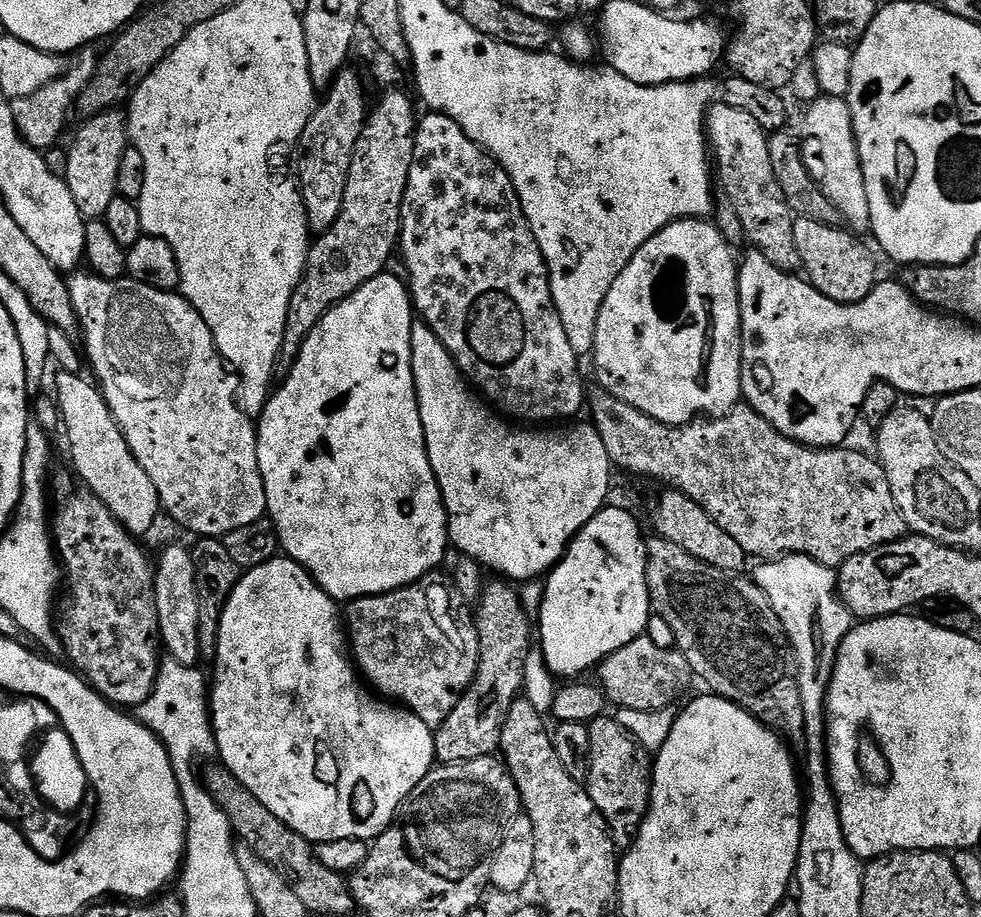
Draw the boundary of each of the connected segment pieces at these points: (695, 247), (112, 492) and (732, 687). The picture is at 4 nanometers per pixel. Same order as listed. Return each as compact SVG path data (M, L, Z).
M704 218L675 220L673 224L666 225L658 234L654 234L636 251L634 258L630 258L630 262L622 270L622 274L614 278L614 286L610 286L610 294L606 294L598 314L592 352L594 357L596 356L597 366L600 367L596 376L600 379L599 387L603 391L663 424L691 424L697 418L719 418L737 407L742 396L740 390L740 295L738 294L740 277L738 260L737 257L732 257L732 252L734 252L733 245L725 240L724 235L716 229L715 223Z
M61 371L56 380L56 392L54 399L60 406L60 418L62 421L63 435L68 435L68 452L72 455L72 464L76 467L75 475L82 481L83 487L92 492L114 514L118 523L123 524L127 532L137 538L144 535L156 524L156 515L161 515L160 495L154 490L154 482L150 482L150 474L142 470L142 466L134 458L134 454L128 449L128 439L124 436L124 430L117 424L104 401L104 393L95 383L87 384L83 375Z
M653 535L651 539L645 543L644 553L648 556L646 582L648 583L648 593L652 599L652 610L657 617L660 615L661 622L672 631L672 636L676 639L674 647L677 652L680 652L686 658L686 662L692 668L693 677L697 681L700 679L708 687L705 689L709 693L718 695L723 700L734 702L739 708L745 708L751 716L756 720L761 720L766 727L772 729L777 736L783 738L789 745L803 745L806 737L804 735L804 715L802 714L802 694L798 694L798 678L796 677L796 662L792 655L792 645L788 643L788 635L784 632L778 614L770 606L766 594L749 577L747 580L747 575L718 570L714 566L686 554L686 550L682 550L682 546L674 546L674 542L663 540L660 536Z

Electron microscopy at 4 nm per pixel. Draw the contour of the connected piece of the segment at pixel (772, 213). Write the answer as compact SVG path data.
M716 102L706 113L706 140L711 147L712 144L716 147L714 168L720 171L723 195L738 214L747 243L778 266L778 270L796 274L801 266L798 246L794 243L794 213L784 201L782 186L778 186L774 162L770 162L768 138L769 133L758 126L751 114L734 110L734 106Z

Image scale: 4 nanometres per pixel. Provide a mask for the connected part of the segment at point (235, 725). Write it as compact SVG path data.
M283 554L262 562L262 566L247 569L234 586L220 614L220 633L214 661L216 677L211 677L210 680L210 715L212 732L216 736L215 751L220 752L219 763L229 768L234 778L238 778L238 782L242 782L242 786L246 786L246 790L250 790L250 794L254 794L254 798L258 798L258 802L262 802L262 806L266 806L270 814L274 814L274 818L290 826L299 836L313 845L334 842L338 839L369 842L375 840L395 821L396 812L400 809L402 801L410 794L410 790L414 790L414 786L418 786L418 782L422 782L422 778L426 778L426 774L431 772L437 763L436 737L433 729L407 708L373 694L362 683L346 647L346 628L342 623L341 609L339 612L336 608L339 608L337 601L318 587L312 575L298 562L289 560Z

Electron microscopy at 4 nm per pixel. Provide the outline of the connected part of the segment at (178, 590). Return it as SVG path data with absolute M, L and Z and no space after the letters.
M180 544L170 545L161 554L160 560L158 556L154 571L156 573L156 609L163 651L171 659L182 662L182 666L197 667L201 663L198 646L198 590L191 551Z

